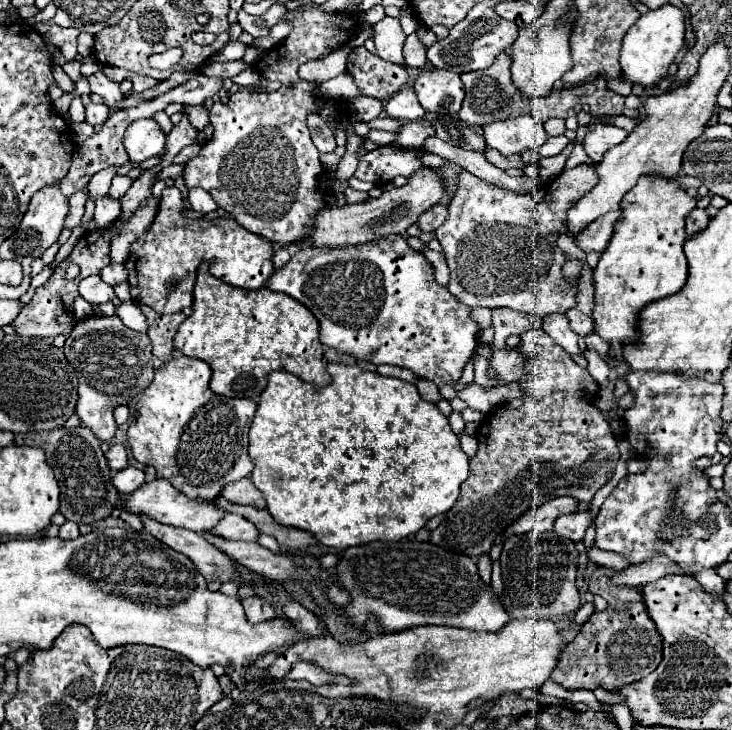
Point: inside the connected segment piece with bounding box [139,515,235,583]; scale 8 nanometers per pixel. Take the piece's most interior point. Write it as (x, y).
(212, 564)

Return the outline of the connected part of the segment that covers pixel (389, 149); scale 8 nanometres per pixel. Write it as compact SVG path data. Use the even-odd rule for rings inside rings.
M385 145L385 147L377 147L375 151L367 151L361 157L355 177L361 181L383 185L383 183L393 181L397 175L411 177L421 165L423 163L417 151L407 151L401 147Z

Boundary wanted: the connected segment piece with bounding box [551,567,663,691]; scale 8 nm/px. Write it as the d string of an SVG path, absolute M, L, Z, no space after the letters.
M599 567L589 579L589 591L601 595L609 607L605 611L593 613L577 637L565 647L559 667L553 671L551 679L565 689L613 689L643 679L647 673L655 671L661 663L661 637L651 623L639 589L635 587L615 587L609 583L611 569Z

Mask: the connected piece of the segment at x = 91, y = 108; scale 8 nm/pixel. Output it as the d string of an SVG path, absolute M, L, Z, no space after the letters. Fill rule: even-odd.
M91 103L87 105L85 109L85 121L91 123L91 125L99 125L99 123L105 123L107 117L109 117L109 109L103 105L103 103Z

